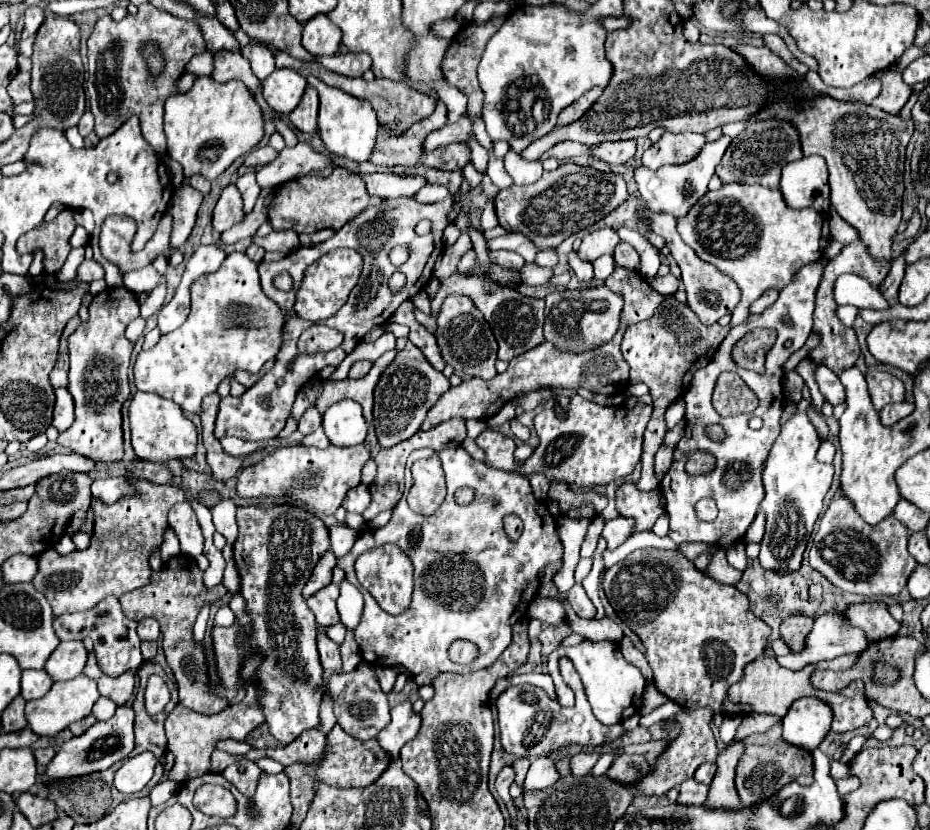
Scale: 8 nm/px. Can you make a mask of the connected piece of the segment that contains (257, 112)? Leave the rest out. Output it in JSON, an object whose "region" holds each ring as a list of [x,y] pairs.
{"region":[[[197,77],[193,87],[183,95],[171,95],[165,101],[165,135],[167,135],[167,153],[173,161],[183,167],[183,183],[181,187],[189,185],[193,175],[203,175],[205,179],[213,181],[219,177],[235,159],[247,155],[263,137],[263,115],[261,107],[247,91],[243,83],[217,83],[211,77]]]}

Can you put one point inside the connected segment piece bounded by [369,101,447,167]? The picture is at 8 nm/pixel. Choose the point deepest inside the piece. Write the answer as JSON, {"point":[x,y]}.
{"point":[390,148]}

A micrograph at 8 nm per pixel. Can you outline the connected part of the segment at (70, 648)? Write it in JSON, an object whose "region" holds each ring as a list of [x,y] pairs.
{"region":[[[61,641],[45,663],[45,671],[53,681],[67,681],[81,675],[87,663],[87,651],[81,641]]]}

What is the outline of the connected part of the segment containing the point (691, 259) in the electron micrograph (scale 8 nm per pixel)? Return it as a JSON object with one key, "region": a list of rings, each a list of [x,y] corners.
{"region":[[[641,203],[637,211],[639,211],[639,213],[647,213],[649,219],[651,219],[653,231],[659,233],[659,235],[667,241],[667,247],[671,249],[671,255],[675,257],[677,265],[681,267],[681,281],[683,281],[685,291],[687,291],[687,303],[689,303],[689,307],[697,313],[697,317],[701,319],[701,323],[711,325],[711,323],[719,321],[723,315],[731,313],[733,307],[739,303],[739,297],[741,297],[739,287],[735,285],[735,281],[729,279],[727,275],[723,275],[721,271],[717,271],[717,267],[713,267],[713,265],[705,263],[705,261],[701,261],[701,259],[695,255],[695,251],[693,251],[689,245],[683,243],[681,235],[677,233],[677,227],[675,227],[677,221],[675,221],[671,215],[653,215],[653,213],[647,209],[647,203]]]}

